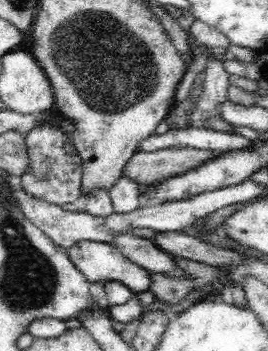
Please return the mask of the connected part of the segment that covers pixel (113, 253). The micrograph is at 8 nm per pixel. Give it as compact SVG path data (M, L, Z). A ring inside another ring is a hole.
M84 240L67 249L67 256L90 284L119 282L132 292L149 288L150 273L131 262L112 243Z

